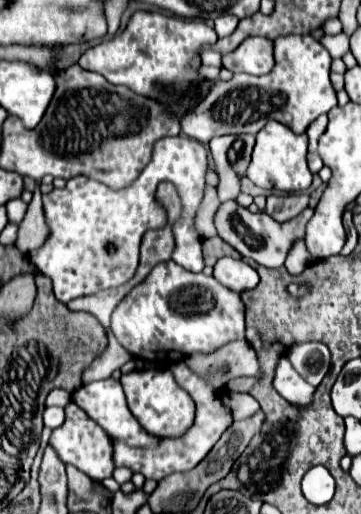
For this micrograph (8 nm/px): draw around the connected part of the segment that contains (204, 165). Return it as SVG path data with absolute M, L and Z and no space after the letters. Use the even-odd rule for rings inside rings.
M176 135L164 137L154 145L150 163L126 189L110 189L88 177L70 179L64 189L54 189L52 193L42 195L50 237L44 247L30 253L30 261L42 275L52 279L54 295L62 303L124 285L136 273L144 231L166 223L164 209L156 203L154 193L160 181L170 181L182 199L182 217L172 225L176 241L172 261L192 273L200 273L204 269L204 237L198 233L194 219L204 197L208 169L210 165L204 145L196 139Z

